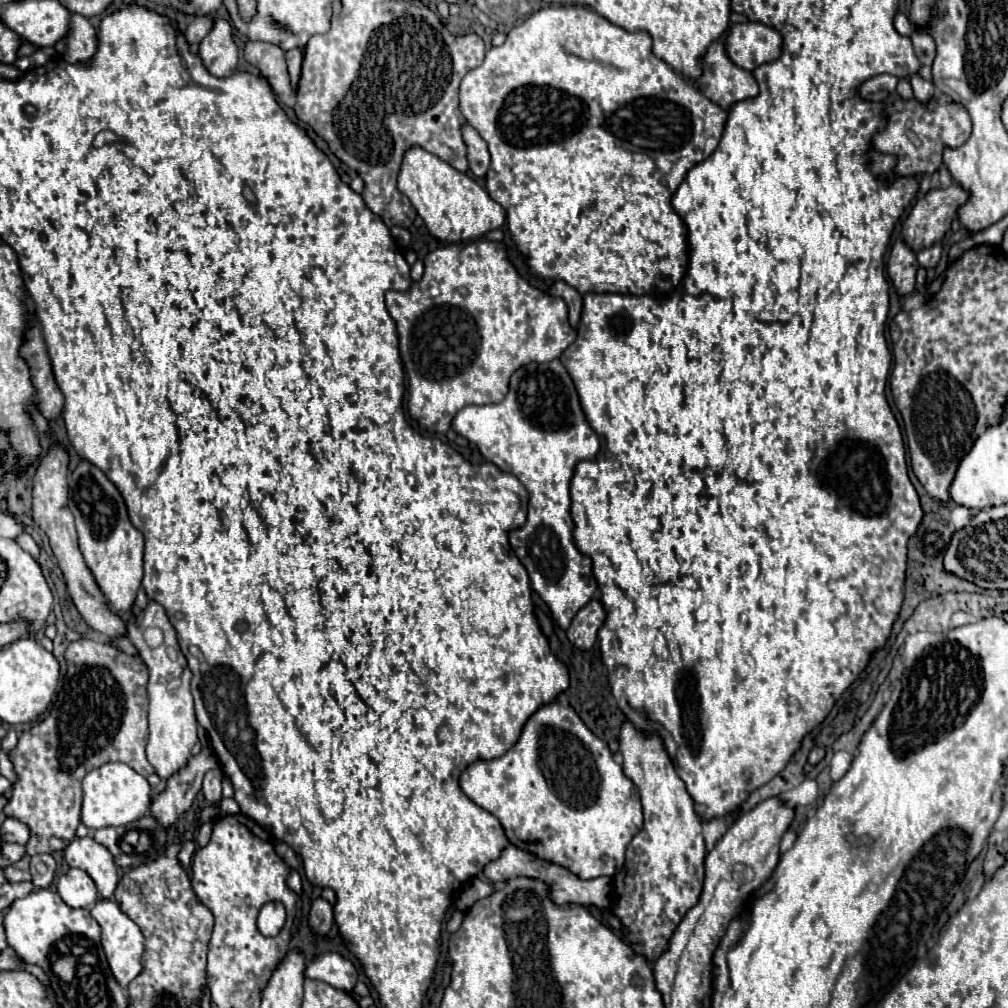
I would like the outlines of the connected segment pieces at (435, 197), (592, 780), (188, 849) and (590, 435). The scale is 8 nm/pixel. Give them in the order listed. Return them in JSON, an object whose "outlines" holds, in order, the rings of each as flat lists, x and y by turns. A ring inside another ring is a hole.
{"outlines":[[[412,147,406,151,398,175,398,189,410,199,428,231,446,243,480,239,488,231,504,227,506,221,506,211,486,193,486,189,422,147]],[[558,701,540,707,540,709,526,721,518,743,516,743,508,753,504,753,502,757,492,759,492,761,476,761,476,763,472,763,470,767,466,767,466,771,460,775,460,789,462,789,476,805,480,805,480,807,486,809,488,813,492,813,496,819,500,819,502,827,504,827,504,833,506,833,506,837,510,839,510,843,512,843,514,847,520,847,522,851,532,853,532,855,536,855,538,859,546,859,548,863,558,863,560,867,566,867,568,871,572,871,572,873,578,875,580,879,596,879,596,877,604,877,604,875,608,875,608,877,616,875,616,873,622,869,622,865,624,865,626,845,628,845,628,843,632,841,632,837,642,829,642,821,644,821,638,789,636,789,636,785,624,775,622,767,614,761,608,745,606,745,602,739,598,739,598,737,582,723,582,719,576,715,576,711,574,711,572,707,562,707]],[[194,840,183,844,180,853,178,854,178,859,183,867,188,868,190,866,196,849,196,842]],[[554,359,550,363,528,363,520,367,510,379,510,391,504,401,494,405,468,405,452,421,452,429,466,437,470,443,476,443,484,461,494,463,500,471,518,477,528,489,528,519,526,525,510,533,510,545,522,565,530,575,532,589,548,605,552,617,562,629,568,629,572,617,594,597,596,581,592,577,592,561,582,555,574,545,574,521,570,515,570,483,574,469,580,461,594,461,600,451,600,437,592,431,582,411,576,387,564,369,564,365]]]}

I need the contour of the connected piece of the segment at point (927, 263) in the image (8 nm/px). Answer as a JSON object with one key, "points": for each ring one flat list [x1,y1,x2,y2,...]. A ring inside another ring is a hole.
{"points":[[936,243,936,245,932,245,932,247,926,247,926,249,922,249,922,251,918,251,918,263,922,265,922,267,934,267,936,263,938,263,938,259,940,259,940,253,942,253,942,247,940,247,940,243]]}

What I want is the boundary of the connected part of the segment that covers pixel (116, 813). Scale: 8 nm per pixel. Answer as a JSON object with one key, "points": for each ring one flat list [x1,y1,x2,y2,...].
{"points":[[106,763,84,777,84,801,82,801,82,823,90,829,118,827,128,825,142,815,146,815,150,807,150,783,146,777,136,773,126,763]]}

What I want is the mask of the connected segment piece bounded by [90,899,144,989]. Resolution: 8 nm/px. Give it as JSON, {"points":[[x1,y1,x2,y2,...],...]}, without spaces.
{"points":[[108,899,98,901,90,913,92,913,92,917,98,921,98,925,101,927,101,945,104,947,104,953,106,953,108,965,112,969,112,975,118,981,118,985,124,989,124,987,128,987,128,983,142,969,140,957,142,957,142,951,144,951,144,937,142,937,138,925,132,919,128,919,120,911,118,903,114,903,114,901,108,901]]}

